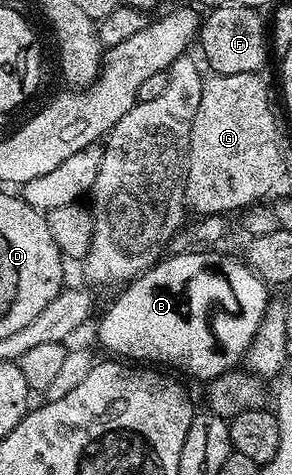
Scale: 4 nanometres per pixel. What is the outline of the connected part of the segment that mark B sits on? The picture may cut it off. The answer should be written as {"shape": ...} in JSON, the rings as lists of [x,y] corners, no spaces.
{"shape":[[[190,250],[173,252],[157,261],[136,280],[130,280],[120,289],[113,305],[105,312],[97,336],[106,353],[133,362],[148,362],[153,366],[170,364],[182,368],[200,382],[214,380],[224,372],[232,372],[244,356],[265,317],[271,299],[264,280],[249,267],[244,259],[224,256],[221,250]]]}

